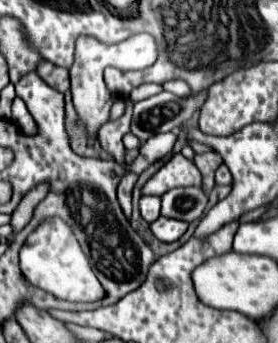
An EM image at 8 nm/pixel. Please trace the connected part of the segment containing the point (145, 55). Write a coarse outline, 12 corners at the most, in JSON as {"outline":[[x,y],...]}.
{"outline":[[146,33],[104,45],[76,41],[72,99],[88,145],[114,103],[102,71],[146,69],[156,41]]}

